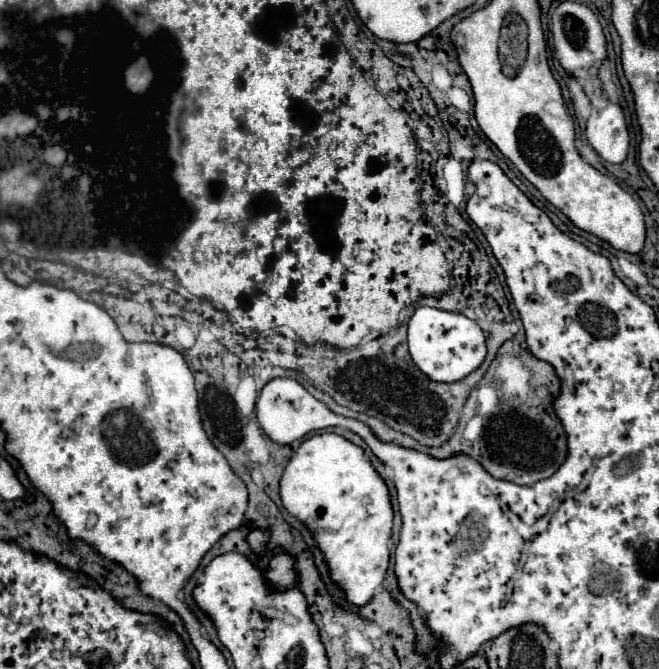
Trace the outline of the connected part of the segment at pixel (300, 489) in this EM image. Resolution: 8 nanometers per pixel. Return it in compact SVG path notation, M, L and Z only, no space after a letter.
M316 434L304 440L292 454L280 480L284 508L312 532L324 554L332 582L358 608L372 600L384 580L392 532L388 488L362 454L358 446L336 434Z

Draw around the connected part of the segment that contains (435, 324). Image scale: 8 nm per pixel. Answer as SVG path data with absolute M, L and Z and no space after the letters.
M422 306L408 322L408 352L418 370L432 382L458 382L484 362L486 338L482 328L464 314Z

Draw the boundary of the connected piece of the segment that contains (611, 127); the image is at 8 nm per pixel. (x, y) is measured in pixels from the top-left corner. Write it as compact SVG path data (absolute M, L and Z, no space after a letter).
M610 102L600 108L594 106L586 122L586 138L606 162L624 162L630 146L630 136L622 108Z

